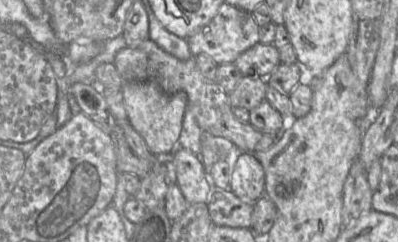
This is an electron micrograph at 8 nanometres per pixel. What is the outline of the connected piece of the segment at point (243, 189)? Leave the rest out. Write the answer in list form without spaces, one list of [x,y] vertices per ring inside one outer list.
[[[241,153],[235,160],[230,190],[240,200],[251,205],[265,194],[265,172],[253,154]]]

